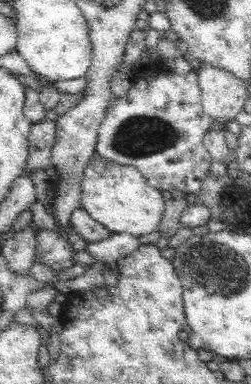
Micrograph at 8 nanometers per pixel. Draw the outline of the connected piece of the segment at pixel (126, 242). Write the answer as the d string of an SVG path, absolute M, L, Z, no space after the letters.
M128 233L111 234L108 239L97 243L90 243L86 251L96 257L96 261L103 261L105 267L114 263L124 255L130 255L140 245L139 239Z

